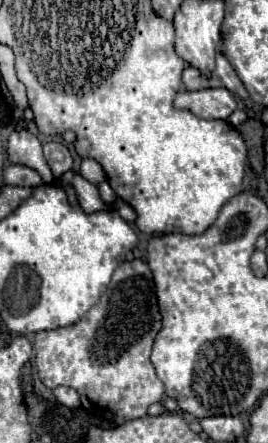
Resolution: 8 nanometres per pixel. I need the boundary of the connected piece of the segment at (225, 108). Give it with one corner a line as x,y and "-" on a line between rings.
205,88
205,90
181,90
175,98
175,108
191,110
199,118
227,120
237,110
237,100
227,88

